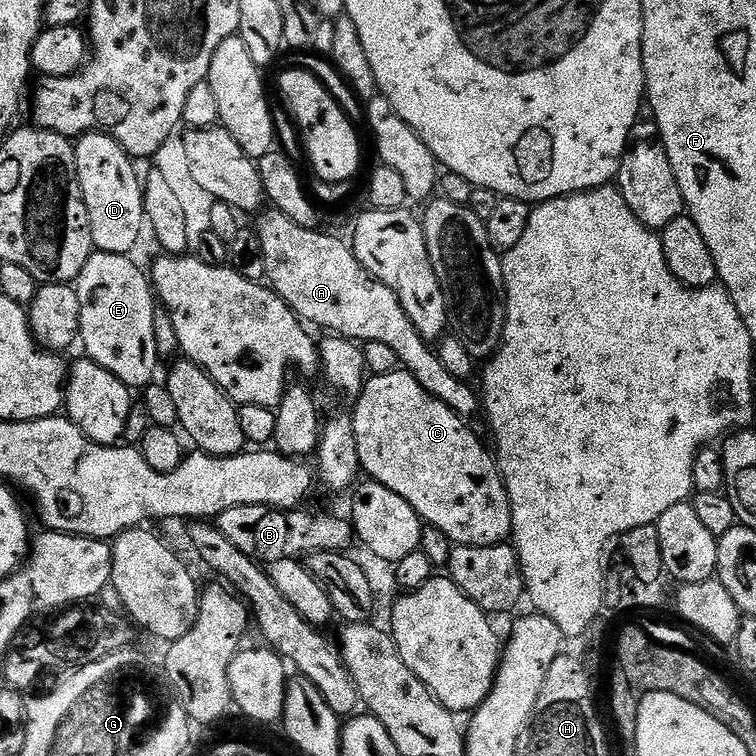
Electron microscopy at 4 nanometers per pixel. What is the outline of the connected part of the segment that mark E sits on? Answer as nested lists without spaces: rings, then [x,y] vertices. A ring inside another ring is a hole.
[[[93,251],[92,257],[86,262],[86,266],[82,266],[82,274],[74,281],[74,287],[78,294],[78,302],[80,303],[80,334],[78,337],[79,343],[84,343],[87,359],[98,362],[98,366],[102,366],[106,370],[110,370],[110,374],[114,374],[133,390],[143,389],[145,386],[153,383],[156,372],[156,363],[158,357],[156,354],[156,343],[154,342],[154,310],[158,307],[157,297],[154,295],[154,289],[150,283],[146,272],[134,266],[134,262],[129,260],[127,255],[119,256],[113,252],[97,252]]]

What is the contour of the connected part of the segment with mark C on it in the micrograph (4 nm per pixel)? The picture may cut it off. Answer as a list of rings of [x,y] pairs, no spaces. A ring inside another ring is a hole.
[[[397,370],[381,376],[369,375],[351,413],[361,469],[371,479],[394,490],[394,494],[406,498],[425,525],[442,530],[453,545],[490,546],[503,544],[511,537],[512,507],[493,453],[489,449],[487,452],[483,442],[468,429],[469,421],[450,410],[446,402],[434,398],[434,394],[422,390],[411,372]]]

